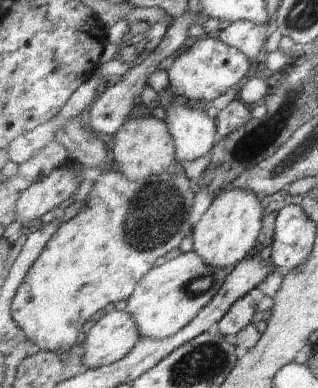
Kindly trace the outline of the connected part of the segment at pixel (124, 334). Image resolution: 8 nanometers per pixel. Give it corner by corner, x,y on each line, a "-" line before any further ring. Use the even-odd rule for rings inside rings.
107,310
84,341
84,363
89,369
121,361
141,341
134,319
123,311

